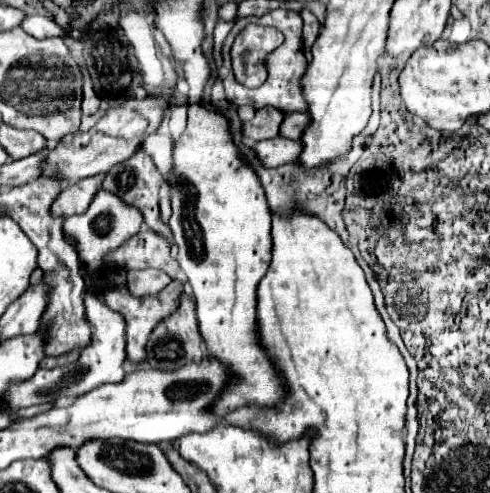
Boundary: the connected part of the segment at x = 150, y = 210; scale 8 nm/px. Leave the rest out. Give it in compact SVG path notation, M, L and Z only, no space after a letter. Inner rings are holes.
M139 150L137 154L133 154L129 160L121 162L119 166L115 166L111 172L107 172L105 180L103 180L103 188L109 190L111 194L117 194L123 202L127 202L129 206L135 206L141 214L143 214L143 220L147 224L149 230L155 230L157 234L163 234L163 238L167 238L171 242L173 234L169 230L167 224L161 222L161 214L159 214L159 202L157 202L157 192L159 192L159 186L161 186L163 178L161 174L157 172L153 160L143 154L143 150Z

